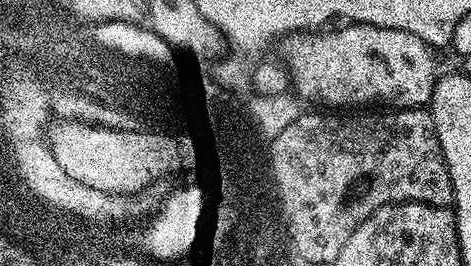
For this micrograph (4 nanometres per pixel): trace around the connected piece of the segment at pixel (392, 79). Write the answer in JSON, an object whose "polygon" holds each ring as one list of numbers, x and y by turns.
{"polygon":[[348,22,337,32,328,30,289,31,288,60,286,67,294,73,292,88,295,95,304,100,313,100,313,105,327,106,332,110,340,110,343,104,368,104,364,106,387,106,389,109,422,108,431,101,432,92,436,88,438,73,433,49,422,42,414,34,406,30,379,28,373,24]]}

